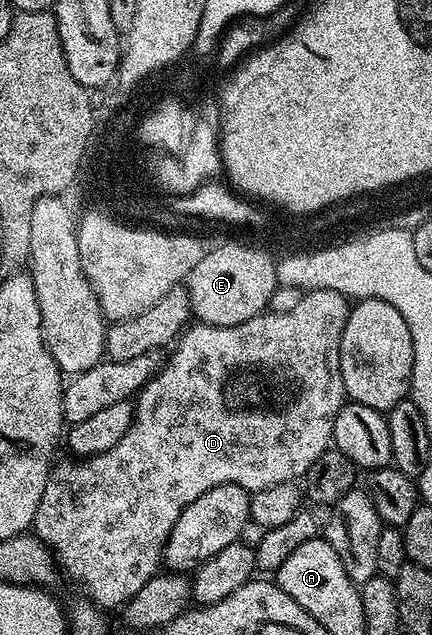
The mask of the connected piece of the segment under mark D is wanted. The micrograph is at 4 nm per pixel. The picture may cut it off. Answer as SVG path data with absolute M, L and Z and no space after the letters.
M311 290L303 294L299 304L291 312L282 314L262 312L238 326L190 325L176 343L177 351L170 356L169 363L166 361L136 395L133 423L123 436L123 440L119 440L119 444L115 444L111 452L74 461L74 466L65 462L62 466L52 467L49 482L43 492L43 500L39 500L37 519L34 520L31 530L44 546L49 547L63 574L65 570L66 576L71 581L78 582L85 589L84 597L88 601L105 612L108 612L112 606L124 607L162 569L165 541L169 539L171 528L175 528L175 520L179 520L183 508L187 508L187 504L195 504L195 500L199 500L203 492L223 484L235 484L243 487L244 490L254 492L271 488L272 485L284 482L296 483L304 479L311 463L319 460L319 456L323 456L323 452L330 449L333 440L333 418L347 402L339 364L339 344L350 309L350 299L344 294L334 290Z

